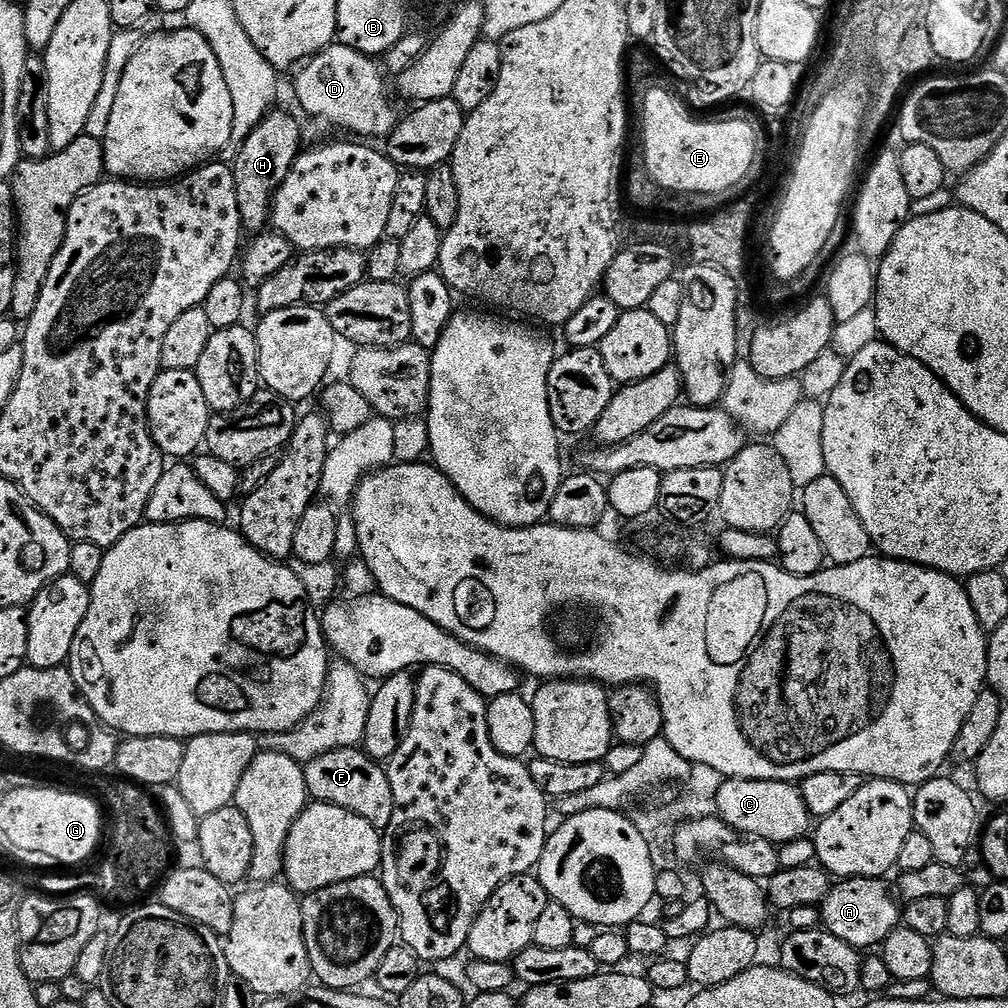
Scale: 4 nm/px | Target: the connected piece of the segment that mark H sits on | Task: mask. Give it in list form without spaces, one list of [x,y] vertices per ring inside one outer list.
[[[273,110],[266,118],[262,118],[262,122],[258,122],[258,126],[254,126],[254,130],[250,130],[250,138],[242,142],[242,150],[238,150],[235,162],[230,165],[234,174],[234,190],[238,194],[238,214],[245,233],[259,234],[265,231],[272,214],[272,200],[276,197],[276,191],[282,182],[286,182],[286,174],[290,174],[301,151],[300,124],[288,112]]]

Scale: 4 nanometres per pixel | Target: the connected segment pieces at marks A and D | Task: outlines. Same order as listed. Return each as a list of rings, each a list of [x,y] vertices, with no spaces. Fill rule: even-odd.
[[[854,876],[833,883],[830,894],[819,905],[823,931],[834,934],[834,938],[842,938],[842,942],[857,950],[879,949],[884,939],[902,924],[902,904],[894,892],[892,897],[888,882],[875,876]]]
[[[334,42],[303,63],[296,74],[296,98],[301,108],[316,118],[368,140],[386,138],[399,124],[400,113],[386,90],[381,65],[373,57]]]

